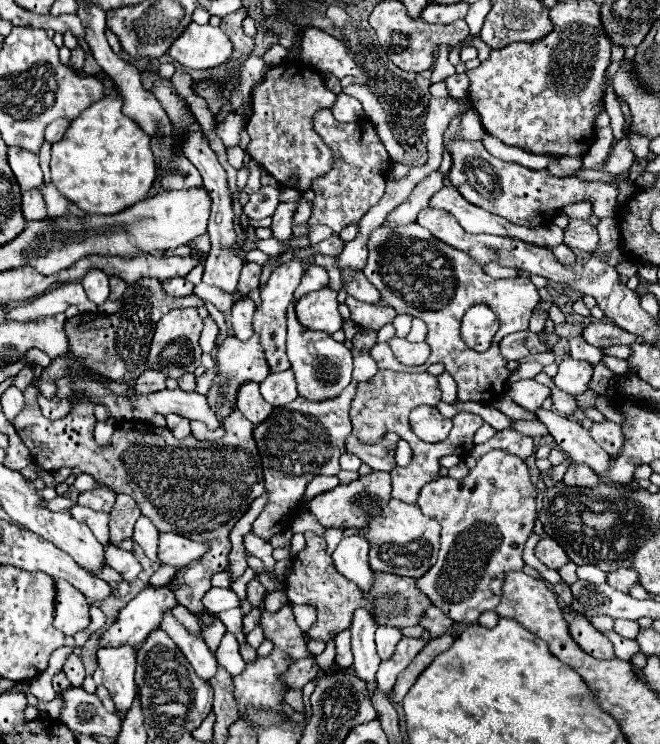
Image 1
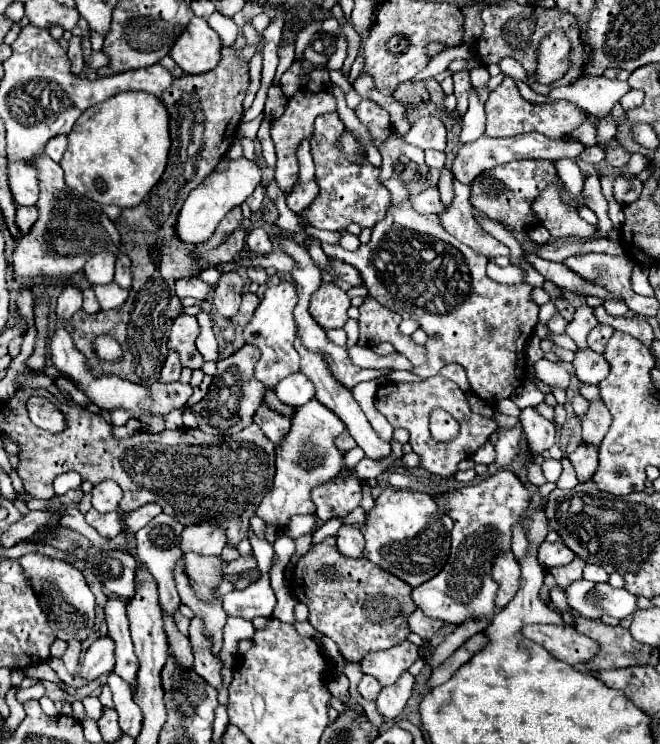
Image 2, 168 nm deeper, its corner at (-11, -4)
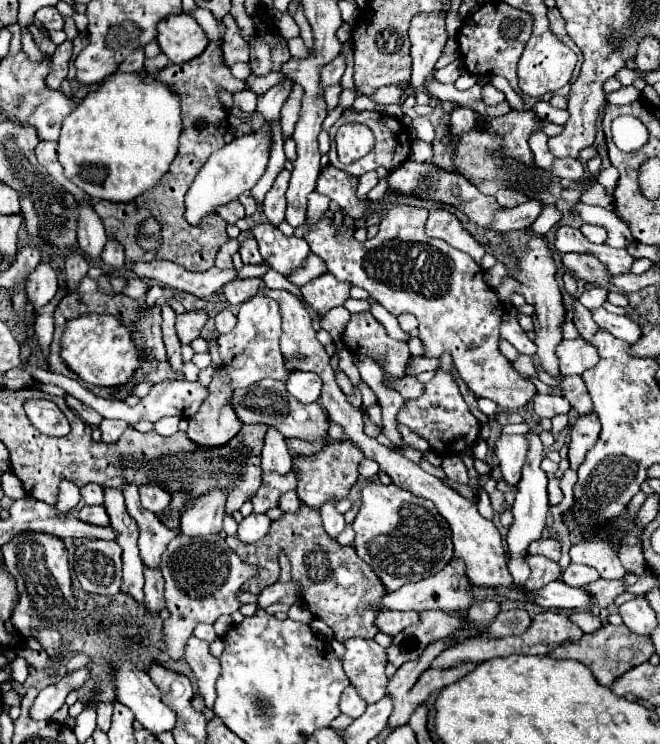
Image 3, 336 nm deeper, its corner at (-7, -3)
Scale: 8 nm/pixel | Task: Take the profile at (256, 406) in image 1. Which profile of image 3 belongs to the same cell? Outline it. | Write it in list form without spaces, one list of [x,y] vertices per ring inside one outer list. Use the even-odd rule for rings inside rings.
[[[270,429],[262,451],[262,471],[274,471],[286,475],[288,469],[292,469],[292,457],[286,449],[284,435],[276,433],[276,429]]]

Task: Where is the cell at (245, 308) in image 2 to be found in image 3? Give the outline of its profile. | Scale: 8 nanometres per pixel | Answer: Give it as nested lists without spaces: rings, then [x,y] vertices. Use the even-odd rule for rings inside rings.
[[[254,277],[254,279],[236,279],[236,281],[230,281],[228,285],[224,285],[224,297],[230,305],[240,305],[248,299],[252,299],[256,293],[258,293],[258,287],[260,287],[262,279],[260,277]]]

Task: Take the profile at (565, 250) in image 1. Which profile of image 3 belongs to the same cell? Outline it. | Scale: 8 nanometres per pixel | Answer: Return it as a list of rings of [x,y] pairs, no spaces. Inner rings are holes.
[[[564,253],[562,263],[566,269],[570,269],[574,273],[574,277],[578,281],[600,285],[600,287],[610,285],[610,275],[604,273],[604,265],[600,265],[600,261],[596,261],[596,257],[592,257],[592,255]]]

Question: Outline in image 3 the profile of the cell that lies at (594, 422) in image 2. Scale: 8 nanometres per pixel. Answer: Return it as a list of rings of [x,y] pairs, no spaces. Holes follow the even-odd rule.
[[[568,375],[568,377],[564,377],[564,381],[562,381],[560,387],[562,387],[562,397],[564,397],[580,415],[592,411],[592,399],[590,399],[588,389],[586,389],[586,385],[584,385],[584,381],[582,381],[580,375]]]

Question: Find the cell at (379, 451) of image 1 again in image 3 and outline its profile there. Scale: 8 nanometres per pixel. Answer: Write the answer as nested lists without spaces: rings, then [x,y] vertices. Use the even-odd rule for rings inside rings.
[[[264,379],[246,389],[236,389],[232,391],[230,405],[234,407],[242,423],[266,423],[270,427],[276,427],[284,437],[300,437],[306,441],[316,441],[328,435],[328,421],[326,421],[324,409],[318,403],[304,405],[296,401],[292,395],[286,393],[284,383],[278,383],[278,381]]]

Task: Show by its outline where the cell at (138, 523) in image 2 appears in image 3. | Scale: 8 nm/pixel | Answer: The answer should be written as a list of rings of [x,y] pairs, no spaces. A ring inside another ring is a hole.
[[[140,485],[138,487],[138,493],[140,493],[140,503],[144,509],[150,509],[152,513],[158,513],[158,509],[164,509],[170,501],[172,501],[172,495],[168,491],[164,491],[162,487],[158,485]]]

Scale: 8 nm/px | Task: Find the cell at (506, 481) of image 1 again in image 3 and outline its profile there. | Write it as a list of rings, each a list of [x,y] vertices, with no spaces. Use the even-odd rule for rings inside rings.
[[[452,559],[440,573],[430,575],[422,581],[416,583],[408,583],[404,587],[400,587],[394,593],[386,593],[380,599],[378,609],[396,609],[396,611],[430,611],[430,609],[442,609],[442,611],[464,611],[472,599],[466,593],[466,573],[464,573],[464,563]]]

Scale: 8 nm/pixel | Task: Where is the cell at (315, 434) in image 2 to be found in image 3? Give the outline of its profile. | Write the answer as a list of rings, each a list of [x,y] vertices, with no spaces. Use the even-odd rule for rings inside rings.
[[[292,471],[288,475],[264,473],[262,485],[256,491],[256,495],[252,497],[254,513],[266,513],[270,507],[276,507],[280,495],[286,491],[292,491],[294,487],[296,487],[296,475]]]

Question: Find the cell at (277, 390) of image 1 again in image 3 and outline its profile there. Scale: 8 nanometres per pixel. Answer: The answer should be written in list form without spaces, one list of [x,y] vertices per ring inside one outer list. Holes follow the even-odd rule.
[[[292,371],[286,385],[288,385],[288,393],[304,403],[318,401],[322,389],[320,377],[316,373],[306,373],[306,371]]]

